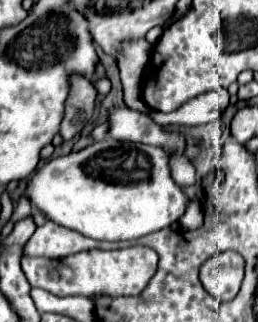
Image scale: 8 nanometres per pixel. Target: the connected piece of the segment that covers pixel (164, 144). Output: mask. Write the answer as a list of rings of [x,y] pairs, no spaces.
[[[112,108],[108,114],[108,136],[114,140],[142,142],[168,150],[170,154],[180,154],[184,148],[184,138],[178,132],[164,132],[146,114],[132,108]]]

